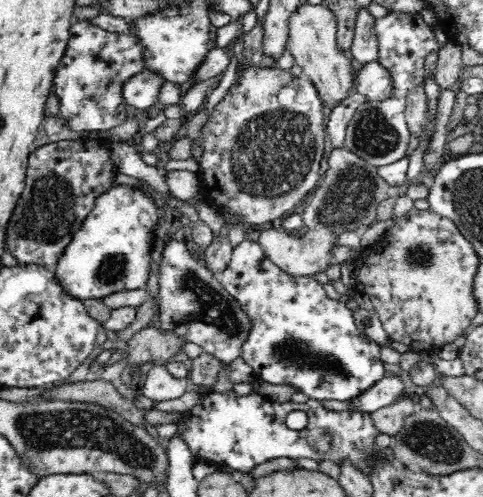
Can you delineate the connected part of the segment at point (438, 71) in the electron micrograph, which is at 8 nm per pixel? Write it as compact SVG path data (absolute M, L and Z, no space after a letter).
M449 40L445 45L440 45L438 48L438 58L433 77L441 89L452 86L458 80L458 74L460 74L463 66L460 47L461 44L458 42Z

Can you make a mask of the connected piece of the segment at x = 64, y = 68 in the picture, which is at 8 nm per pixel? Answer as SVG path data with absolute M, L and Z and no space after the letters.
M88 19L73 22L64 57L56 68L53 91L60 102L59 115L76 131L110 131L126 120L122 84L142 71L142 49L136 37L90 25Z

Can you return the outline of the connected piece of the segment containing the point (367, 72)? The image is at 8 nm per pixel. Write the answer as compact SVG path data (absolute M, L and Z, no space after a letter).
M378 60L366 64L355 63L352 92L364 95L367 100L386 100L392 94L392 77Z

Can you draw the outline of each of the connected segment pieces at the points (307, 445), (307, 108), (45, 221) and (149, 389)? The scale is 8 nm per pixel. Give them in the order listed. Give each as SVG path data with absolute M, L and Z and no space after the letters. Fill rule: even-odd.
M233 390L228 392L209 392L204 394L201 402L190 410L182 413L180 420L176 423L177 434L179 434L189 446L193 457L196 460L208 461L221 470L232 469L234 475L251 474L251 470L260 463L275 458L310 458L320 464L324 460L330 460L335 465L350 463L354 469L358 469L370 478L376 465L380 463L392 463L399 467L398 460L393 458L392 446L377 448L375 445L376 436L381 432L376 428L374 419L370 413L358 411L332 411L322 407L316 399L308 399L304 403L274 402L264 399L258 394L238 396ZM293 410L306 412L307 425L301 430L290 429L286 423L286 416Z
M248 64L246 68L236 68L236 80L228 89L227 94L215 105L210 114L208 123L202 128L202 139L204 139L203 156L199 158L198 177L200 178L200 190L203 194L205 204L214 206L224 218L225 224L262 224L276 218L285 217L294 212L294 208L309 197L313 190L320 184L320 162L324 158L324 148L327 132L324 126L324 101L319 97L318 89L307 77L296 77L290 70L274 68L262 68Z
M91 138L62 140L32 148L28 159L25 190L22 191L8 221L5 238L8 253L12 253L19 264L43 265L52 269L68 247L73 234L80 230L84 219L91 213L95 200L110 190L116 176L109 145L104 141Z
M154 365L145 375L143 396L152 400L174 400L190 388L187 379L176 378L167 365Z

